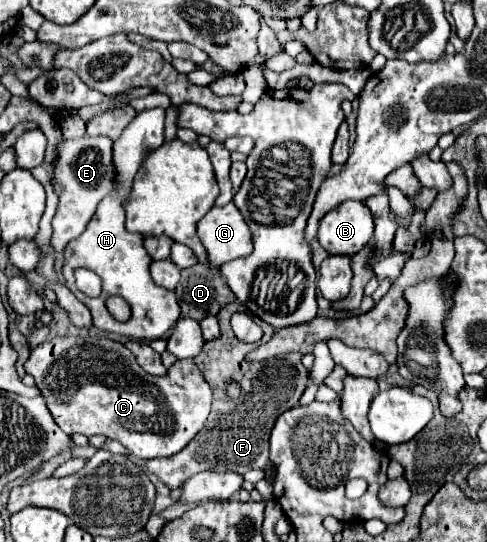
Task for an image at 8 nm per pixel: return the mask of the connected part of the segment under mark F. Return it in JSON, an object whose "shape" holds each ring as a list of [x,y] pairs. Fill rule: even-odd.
{"shape":[[[232,302],[230,306],[224,306],[220,310],[218,320],[220,328],[224,334],[216,342],[206,342],[204,350],[196,356],[196,364],[200,364],[200,370],[204,378],[208,378],[208,384],[214,390],[214,404],[212,412],[204,424],[204,428],[192,438],[192,442],[180,450],[174,456],[168,458],[154,458],[148,460],[148,472],[156,474],[168,488],[180,488],[188,478],[202,470],[218,470],[218,472],[236,472],[236,474],[246,474],[248,470],[260,468],[264,470],[270,456],[268,456],[268,440],[270,440],[270,430],[276,422],[276,418],[294,408],[304,392],[304,388],[310,382],[308,370],[302,366],[302,356],[300,354],[288,354],[280,360],[268,360],[268,362],[244,362],[244,356],[258,348],[262,342],[268,342],[274,334],[274,328],[262,320],[258,324],[262,326],[264,336],[256,344],[244,344],[240,342],[232,328],[230,328],[230,316],[234,312],[246,310],[240,302]],[[230,382],[240,384],[242,396],[238,400],[230,400],[226,394],[226,386]]]}

